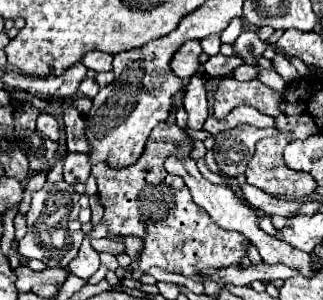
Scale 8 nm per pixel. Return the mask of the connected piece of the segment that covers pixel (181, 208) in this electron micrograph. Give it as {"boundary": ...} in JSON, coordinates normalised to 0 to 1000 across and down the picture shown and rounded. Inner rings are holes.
{"boundary":[[[502,407],[471,433],[458,487],[421,547],[384,567],[341,567],[334,553],[285,553],[285,580],[303,600],[303,653],[322,687],[310,747],[285,760],[279,793],[353,793],[353,787],[427,787],[446,800],[440,847],[402,880],[402,900],[433,893],[452,907],[483,887],[514,907],[545,907],[576,927],[625,940],[625,907],[644,893],[706,893],[743,880],[762,853],[768,800],[749,780],[706,773],[656,740],[619,687],[594,673],[588,633],[563,593],[533,593],[508,567],[508,527],[520,513],[588,520],[588,460],[545,413]],[[545,473],[563,473],[557,487]]]}

